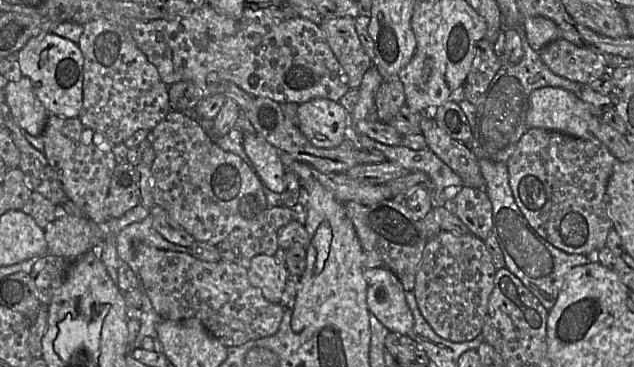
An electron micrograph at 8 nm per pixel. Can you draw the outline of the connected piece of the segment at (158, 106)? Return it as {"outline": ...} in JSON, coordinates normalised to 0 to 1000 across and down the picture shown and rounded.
{"outline":[[[151,49],[132,65],[123,125],[131,147],[131,289],[123,324],[144,349],[175,401],[196,390],[218,354],[240,354],[270,300],[265,234],[257,226],[246,183],[215,125],[207,98],[183,65]]]}

